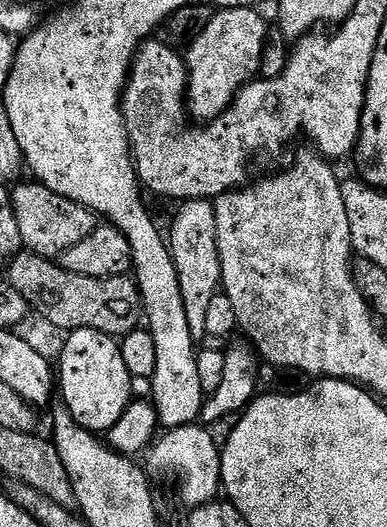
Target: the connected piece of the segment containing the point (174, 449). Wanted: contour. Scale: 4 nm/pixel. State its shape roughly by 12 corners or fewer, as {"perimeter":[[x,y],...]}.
{"perimeter":[[201,423],[168,430],[148,468],[174,473],[189,511],[223,489],[219,441]]}

